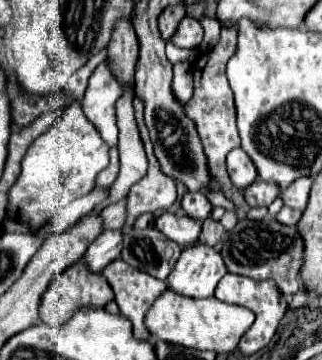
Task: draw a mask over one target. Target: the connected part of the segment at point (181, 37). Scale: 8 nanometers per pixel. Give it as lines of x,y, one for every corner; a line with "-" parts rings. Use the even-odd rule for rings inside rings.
186,16
178,26
178,32
174,32
174,36
170,38
170,42
178,48
196,48
202,42
202,34
202,24
196,18

